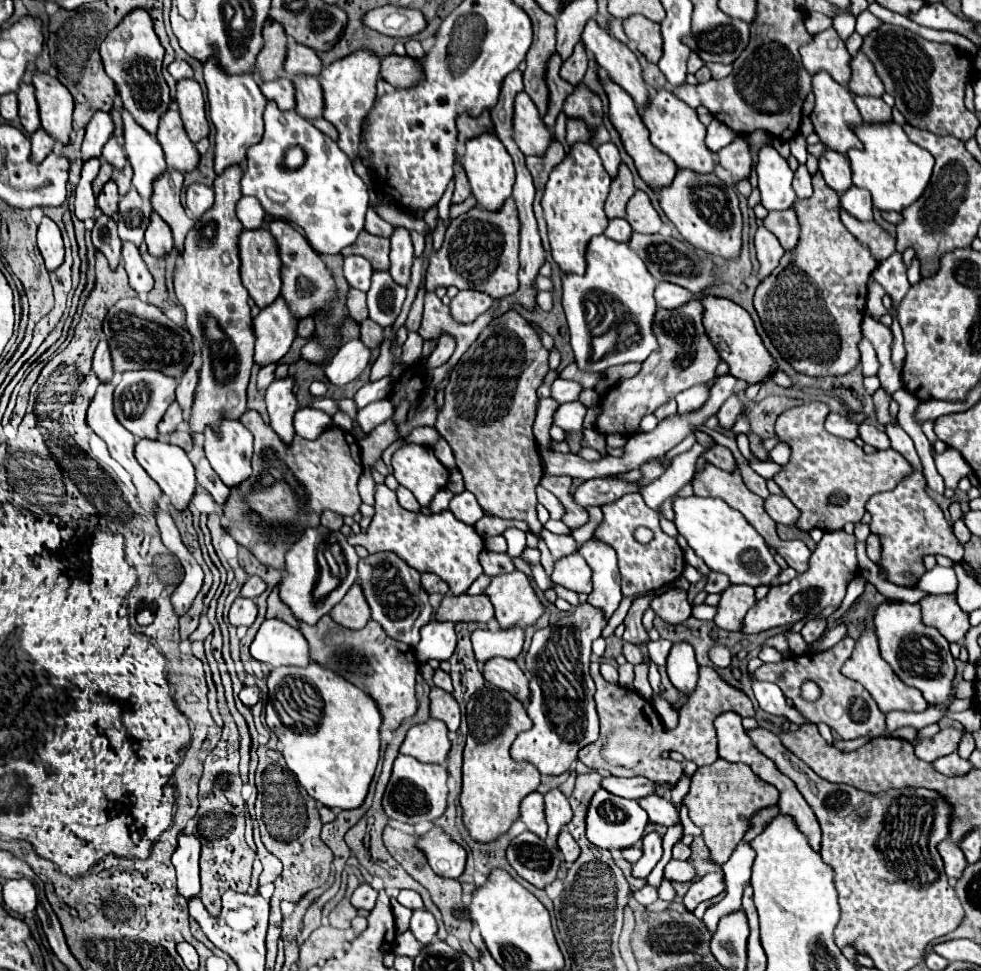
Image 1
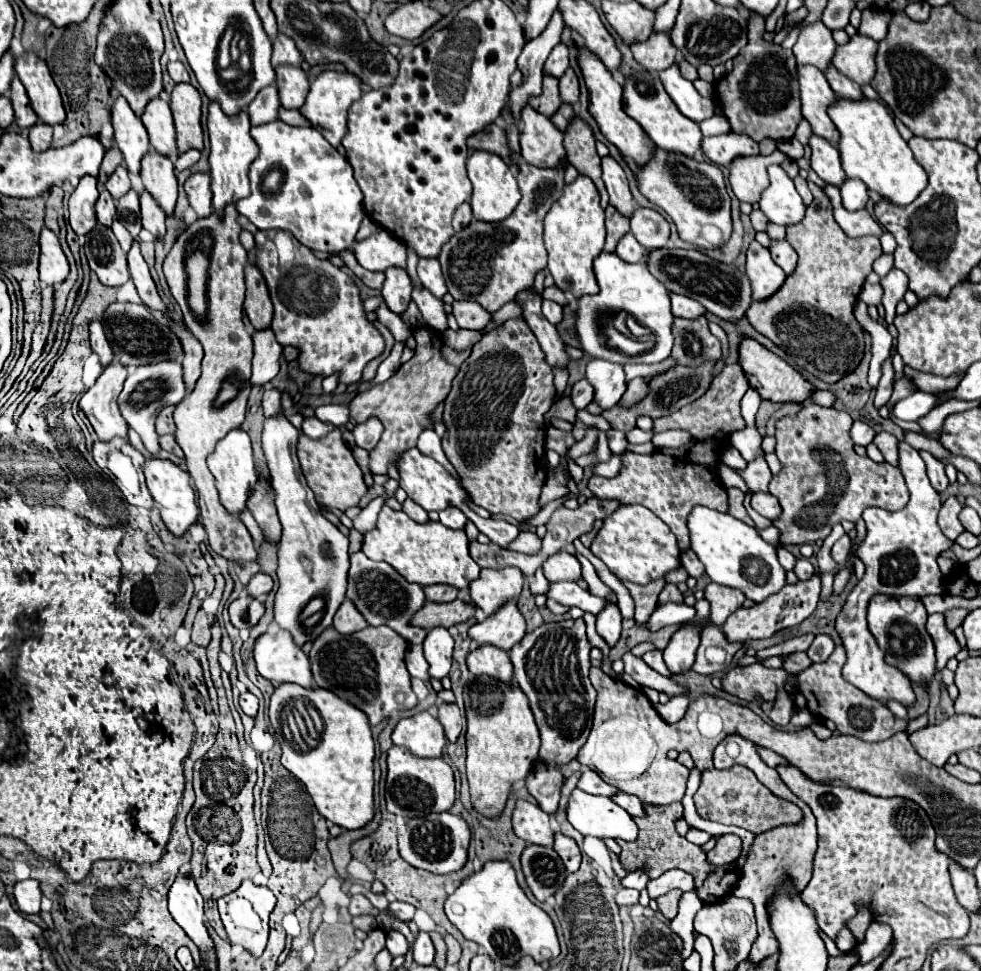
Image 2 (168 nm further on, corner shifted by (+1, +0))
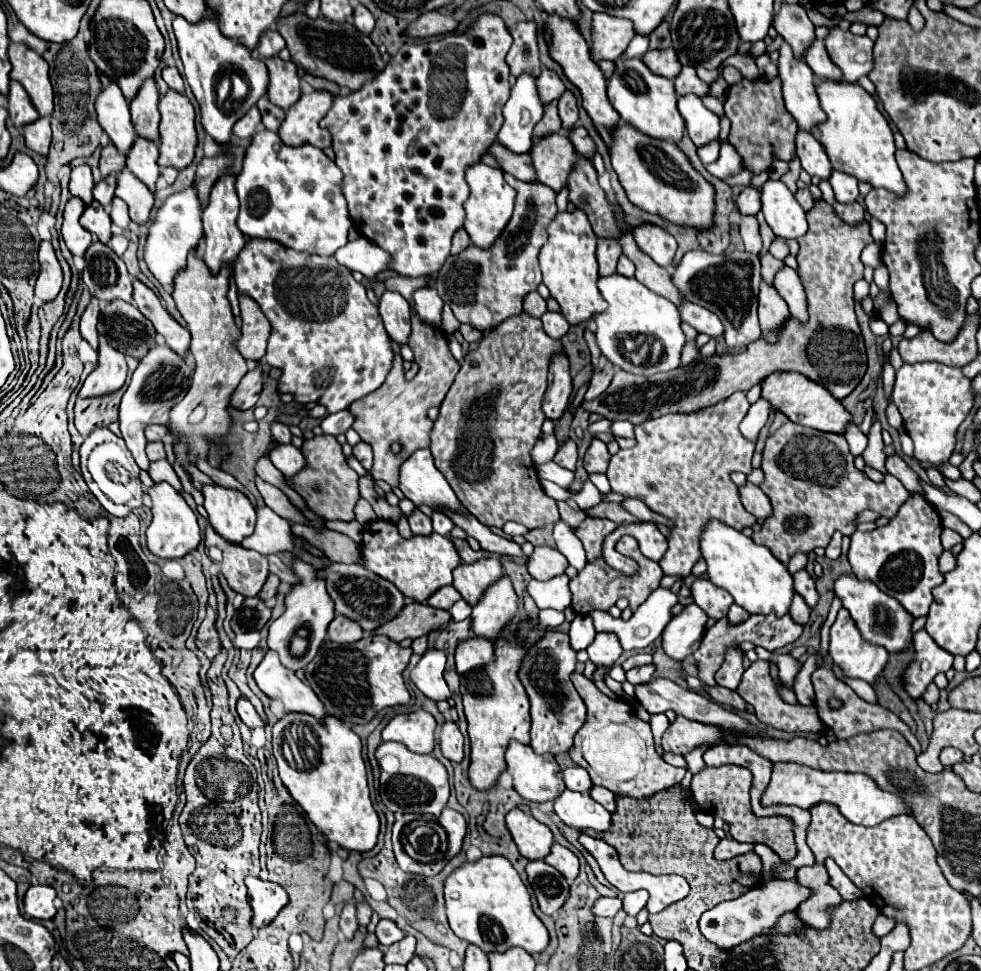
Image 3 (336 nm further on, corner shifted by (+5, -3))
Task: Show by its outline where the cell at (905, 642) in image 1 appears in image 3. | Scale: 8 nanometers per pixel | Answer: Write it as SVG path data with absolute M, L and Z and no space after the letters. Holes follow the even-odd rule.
M840 576L834 584L834 590L836 590L836 596L842 598L842 606L850 612L850 616L856 622L856 628L860 630L860 634L866 642L882 646L892 654L908 650L908 646L912 644L914 616L908 614L896 598L884 594L882 590L878 590L878 586L874 586L868 580L866 582L858 580L856 576L846 576L846 578Z

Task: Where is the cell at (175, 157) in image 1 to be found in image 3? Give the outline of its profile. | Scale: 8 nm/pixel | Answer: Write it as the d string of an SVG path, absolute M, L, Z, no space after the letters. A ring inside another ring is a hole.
M148 80L140 88L140 94L130 102L132 124L138 132L138 136L148 138L152 142L158 142L158 138L160 138L160 132L158 132L158 124L160 124L158 100L160 100L160 94L156 90L156 84L154 84L154 80Z

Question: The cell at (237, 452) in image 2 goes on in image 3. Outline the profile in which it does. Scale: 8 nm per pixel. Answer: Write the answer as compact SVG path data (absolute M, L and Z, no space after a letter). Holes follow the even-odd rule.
M202 484L204 508L210 524L226 540L240 544L244 536L254 532L256 510L246 494L236 488L224 488L220 484Z

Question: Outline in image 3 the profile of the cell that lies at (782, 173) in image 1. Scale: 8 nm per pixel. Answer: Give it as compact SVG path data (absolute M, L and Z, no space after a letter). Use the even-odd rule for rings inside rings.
M768 180L762 186L762 212L776 236L800 238L808 230L802 206L780 180Z

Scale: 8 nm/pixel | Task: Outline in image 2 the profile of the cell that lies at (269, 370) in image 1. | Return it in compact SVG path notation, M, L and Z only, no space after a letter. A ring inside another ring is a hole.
M266 387L262 407L264 407L264 417L278 415L280 413L280 393L276 389L272 389L272 387Z

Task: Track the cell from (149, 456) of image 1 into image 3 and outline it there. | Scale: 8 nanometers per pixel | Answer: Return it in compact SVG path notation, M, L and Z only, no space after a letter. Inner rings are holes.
M156 482L148 488L148 496L152 500L152 522L146 530L148 548L160 558L180 558L196 548L202 540L202 532L196 522L196 514L190 510L182 494L174 490L168 482Z

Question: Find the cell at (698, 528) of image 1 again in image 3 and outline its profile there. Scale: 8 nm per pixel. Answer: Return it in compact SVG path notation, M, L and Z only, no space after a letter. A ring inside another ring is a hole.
M708 520L700 532L700 552L708 564L710 582L728 590L738 606L750 614L786 614L794 594L792 576L766 546L754 544L752 538L720 520Z

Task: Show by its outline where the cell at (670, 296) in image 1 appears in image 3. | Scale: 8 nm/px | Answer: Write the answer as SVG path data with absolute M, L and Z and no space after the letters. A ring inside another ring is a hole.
M682 300L678 304L678 312L680 312L682 322L694 326L698 332L706 332L708 336L720 336L724 332L720 318L716 318L716 314L712 314L710 310L702 308L698 304Z

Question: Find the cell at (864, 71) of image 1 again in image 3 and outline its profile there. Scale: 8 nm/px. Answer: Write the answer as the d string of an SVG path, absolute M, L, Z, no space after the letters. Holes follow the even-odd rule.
M832 28L826 38L830 60L842 70L846 82L856 82L858 78L870 74L874 68L872 46L874 42L868 36L856 36L852 32L842 32L840 28Z

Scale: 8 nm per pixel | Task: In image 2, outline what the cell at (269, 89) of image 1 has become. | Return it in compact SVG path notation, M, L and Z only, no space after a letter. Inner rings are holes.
M268 85L264 87L256 99L248 105L248 117L252 125L264 125L270 123L278 117L278 107L280 107L280 99L278 99L278 91L276 85Z

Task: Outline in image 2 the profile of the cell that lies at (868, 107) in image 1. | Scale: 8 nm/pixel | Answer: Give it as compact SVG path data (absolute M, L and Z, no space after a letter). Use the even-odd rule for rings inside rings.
M828 67L828 71L824 71L832 91L838 95L838 97L846 97L846 99L862 99L862 91L860 91L860 85L854 83L852 79L844 77L842 73L838 73L834 67Z

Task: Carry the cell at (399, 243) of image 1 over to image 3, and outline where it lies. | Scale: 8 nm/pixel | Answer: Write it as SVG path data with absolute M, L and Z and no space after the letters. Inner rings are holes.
M386 290L378 304L380 318L394 342L406 342L410 334L410 304L400 292Z

